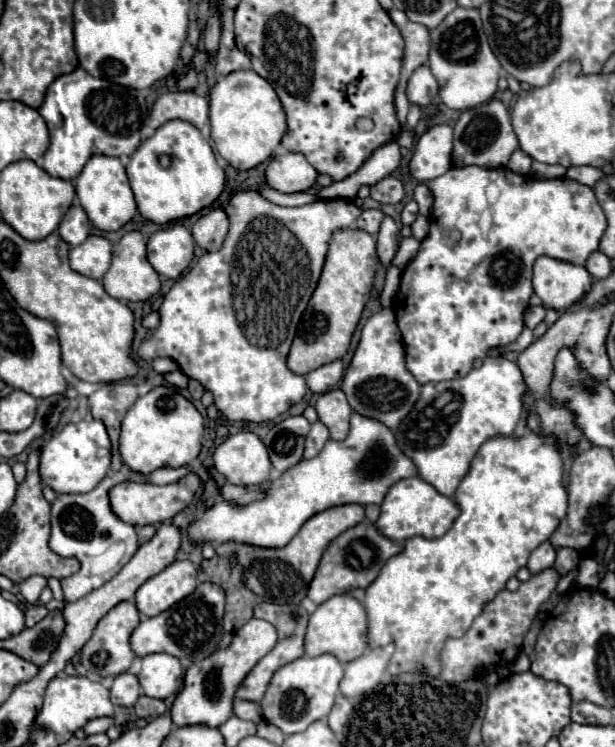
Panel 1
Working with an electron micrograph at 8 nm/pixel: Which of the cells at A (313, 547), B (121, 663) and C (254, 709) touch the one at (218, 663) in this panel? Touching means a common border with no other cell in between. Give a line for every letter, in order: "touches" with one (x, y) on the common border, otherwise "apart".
A: touches (243, 624)
B: apart
C: touches (232, 705)

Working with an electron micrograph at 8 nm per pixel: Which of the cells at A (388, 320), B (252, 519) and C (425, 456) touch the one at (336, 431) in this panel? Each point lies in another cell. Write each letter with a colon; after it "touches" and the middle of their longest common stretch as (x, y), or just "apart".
A: touches (346, 398)
B: touches (347, 431)
C: apart

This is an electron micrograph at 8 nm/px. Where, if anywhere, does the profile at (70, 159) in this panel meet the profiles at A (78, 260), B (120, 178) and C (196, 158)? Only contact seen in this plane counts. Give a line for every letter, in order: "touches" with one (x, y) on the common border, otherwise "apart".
A: apart
B: touches (97, 154)
C: touches (136, 148)

